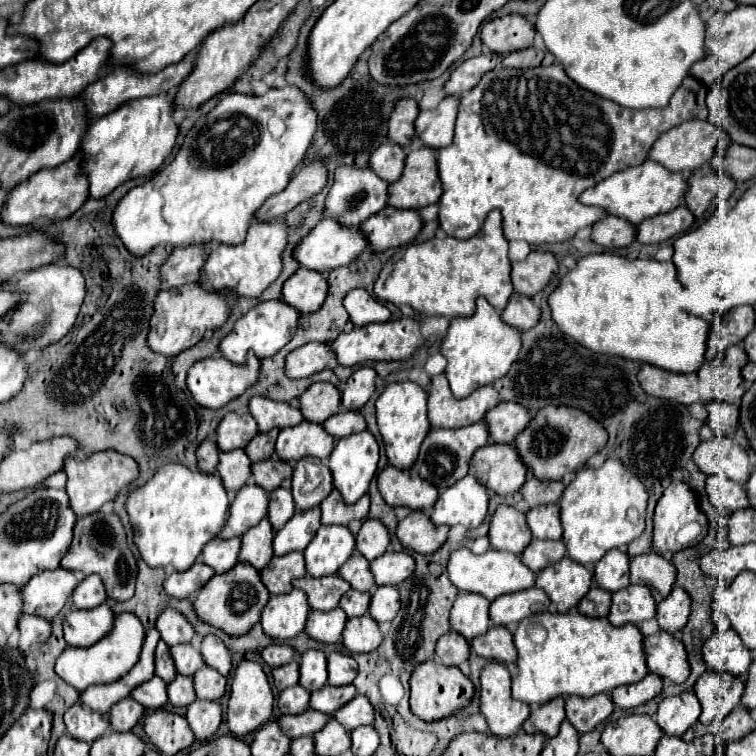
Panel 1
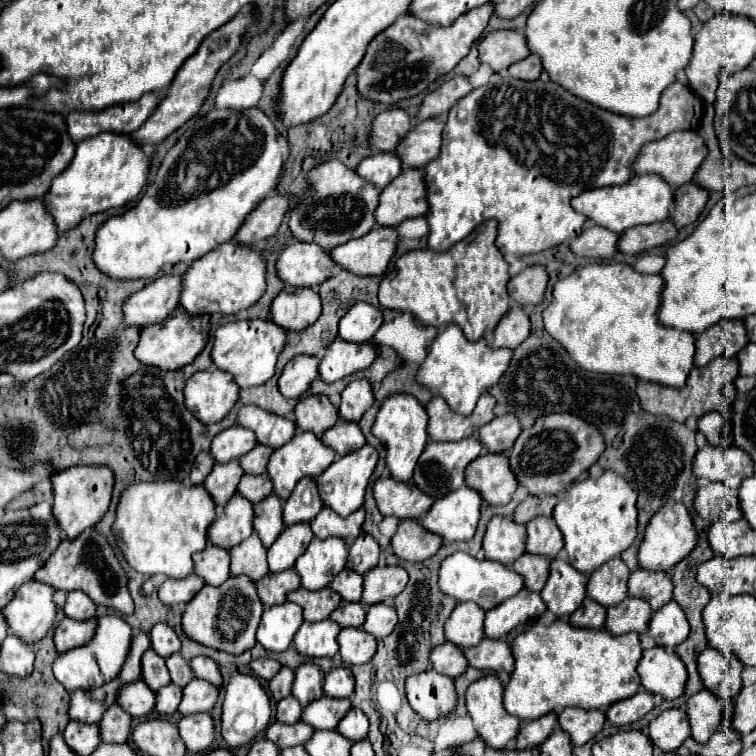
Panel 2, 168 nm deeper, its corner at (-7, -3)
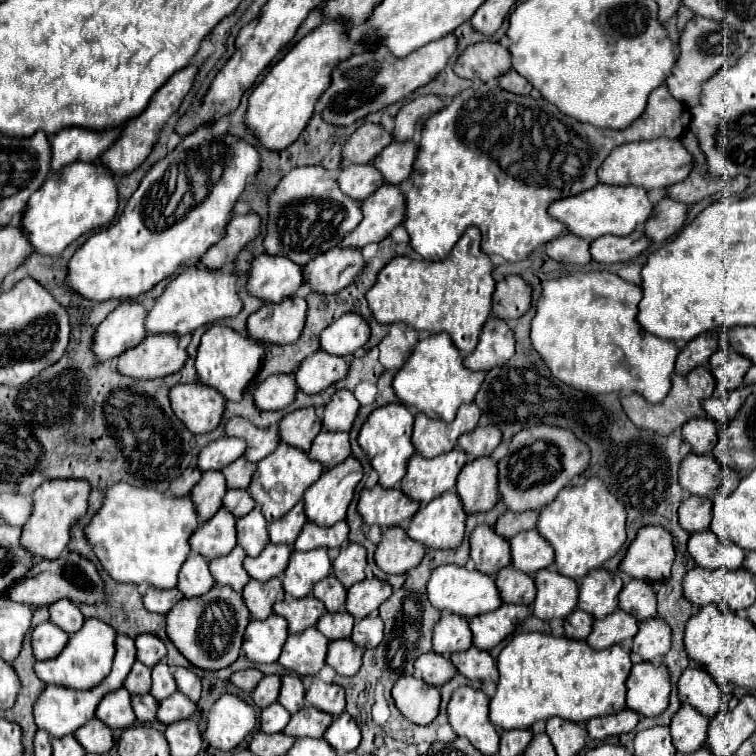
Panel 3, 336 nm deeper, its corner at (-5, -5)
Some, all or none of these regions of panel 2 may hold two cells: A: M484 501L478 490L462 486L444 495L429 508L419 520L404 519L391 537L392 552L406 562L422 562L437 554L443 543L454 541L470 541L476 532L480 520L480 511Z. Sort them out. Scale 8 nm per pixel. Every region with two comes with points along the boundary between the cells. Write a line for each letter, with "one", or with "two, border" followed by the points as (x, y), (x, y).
A: two, border (419, 520), (426, 529), (436, 533), (444, 541)

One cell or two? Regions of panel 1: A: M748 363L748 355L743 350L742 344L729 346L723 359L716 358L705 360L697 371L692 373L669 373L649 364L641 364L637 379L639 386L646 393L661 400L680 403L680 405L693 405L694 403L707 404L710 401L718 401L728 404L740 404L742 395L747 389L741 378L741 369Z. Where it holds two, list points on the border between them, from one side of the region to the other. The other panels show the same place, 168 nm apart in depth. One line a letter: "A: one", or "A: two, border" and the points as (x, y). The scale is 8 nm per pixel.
A: one

